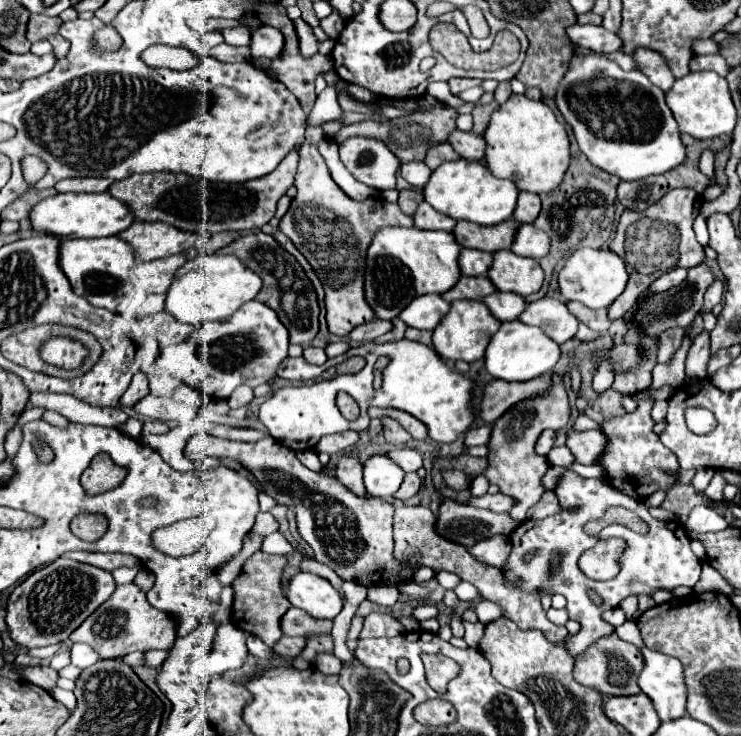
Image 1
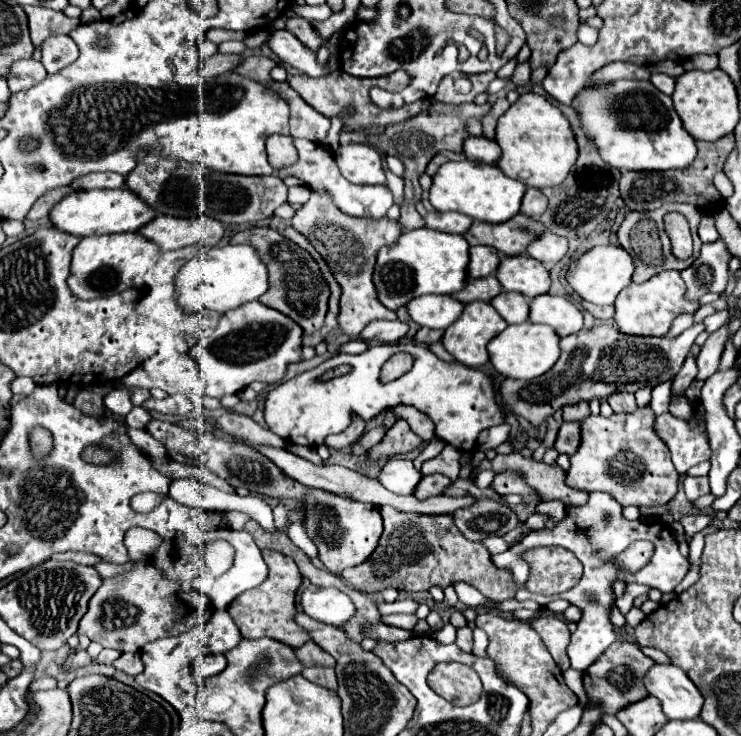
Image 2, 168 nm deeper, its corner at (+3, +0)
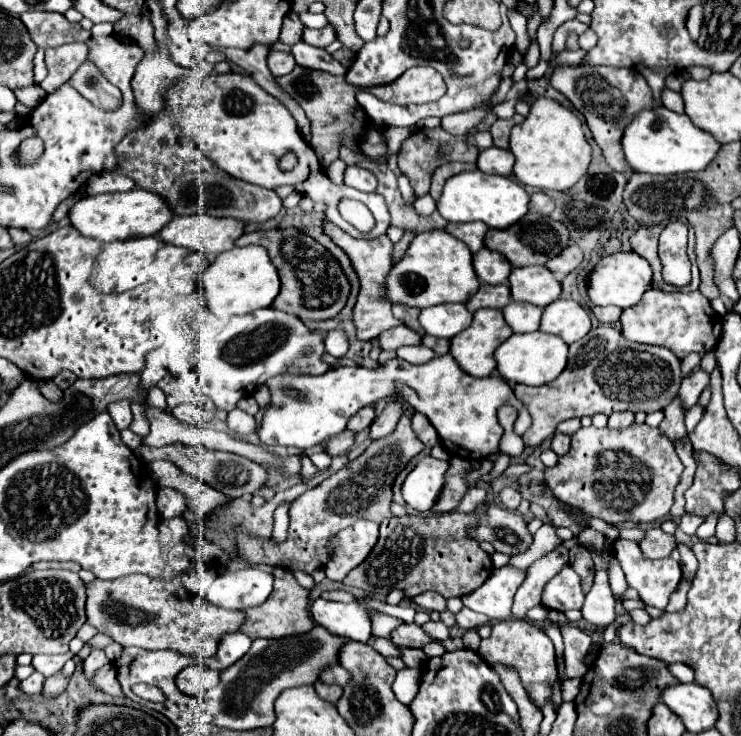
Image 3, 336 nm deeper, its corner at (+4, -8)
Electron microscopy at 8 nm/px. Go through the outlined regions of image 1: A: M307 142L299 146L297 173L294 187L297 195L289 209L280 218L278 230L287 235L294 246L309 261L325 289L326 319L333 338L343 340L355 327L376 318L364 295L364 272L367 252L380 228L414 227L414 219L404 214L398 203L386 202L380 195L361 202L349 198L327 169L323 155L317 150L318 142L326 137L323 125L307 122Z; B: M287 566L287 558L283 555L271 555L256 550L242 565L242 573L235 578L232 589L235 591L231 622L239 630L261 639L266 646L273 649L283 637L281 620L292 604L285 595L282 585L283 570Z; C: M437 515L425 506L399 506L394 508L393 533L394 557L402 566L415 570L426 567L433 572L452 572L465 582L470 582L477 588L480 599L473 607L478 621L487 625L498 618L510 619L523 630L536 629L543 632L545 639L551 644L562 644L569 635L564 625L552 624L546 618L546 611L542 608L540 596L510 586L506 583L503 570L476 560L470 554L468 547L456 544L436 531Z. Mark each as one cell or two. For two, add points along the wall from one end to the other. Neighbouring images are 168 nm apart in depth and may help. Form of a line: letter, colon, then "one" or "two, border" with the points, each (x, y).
A: one
B: one
C: two, border (480, 598), (497, 604), (503, 610), (504, 617)

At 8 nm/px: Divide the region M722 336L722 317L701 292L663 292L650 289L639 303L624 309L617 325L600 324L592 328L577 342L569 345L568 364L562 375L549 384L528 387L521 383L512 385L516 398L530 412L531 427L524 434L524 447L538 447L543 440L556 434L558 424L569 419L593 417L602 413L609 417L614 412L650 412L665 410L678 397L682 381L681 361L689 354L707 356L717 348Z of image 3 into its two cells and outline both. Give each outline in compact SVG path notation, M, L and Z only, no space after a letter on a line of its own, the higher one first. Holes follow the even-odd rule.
M659 289L647 290L639 303L624 309L618 326L624 338L630 342L668 348L680 361L691 353L699 354L701 358L707 356L717 348L722 336L722 317L712 308L710 301L698 291L668 293Z
M600 324L592 328L577 342L569 345L568 364L562 375L549 384L538 387L528 387L521 383L512 385L516 398L530 412L531 427L524 434L524 447L538 447L543 440L556 434L558 424L569 419L581 419L584 416L593 417L602 413L609 417L614 412L650 412L665 410L678 397L682 381L681 361L670 353L670 349L657 345L638 344L624 338L617 325Z

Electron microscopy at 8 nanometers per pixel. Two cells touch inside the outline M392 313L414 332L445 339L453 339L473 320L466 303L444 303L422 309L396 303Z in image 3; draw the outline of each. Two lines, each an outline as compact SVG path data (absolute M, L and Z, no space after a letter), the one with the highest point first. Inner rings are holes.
M396 303L392 307L392 313L398 319L402 320L405 326L412 328L414 332L424 334L424 329L421 327L421 323L419 323L418 319L419 314L421 313L420 308Z
M444 303L422 308L418 319L424 334L453 339L469 327L473 313L467 310L466 303Z

